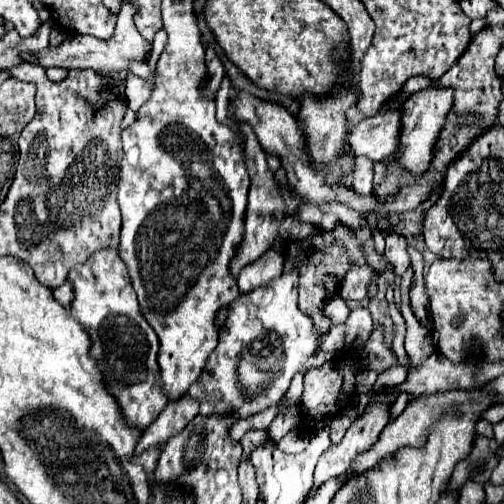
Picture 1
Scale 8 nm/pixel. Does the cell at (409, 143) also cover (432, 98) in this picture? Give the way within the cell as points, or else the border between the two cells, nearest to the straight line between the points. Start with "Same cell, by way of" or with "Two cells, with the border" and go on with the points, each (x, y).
Same cell, by way of (413, 140)

